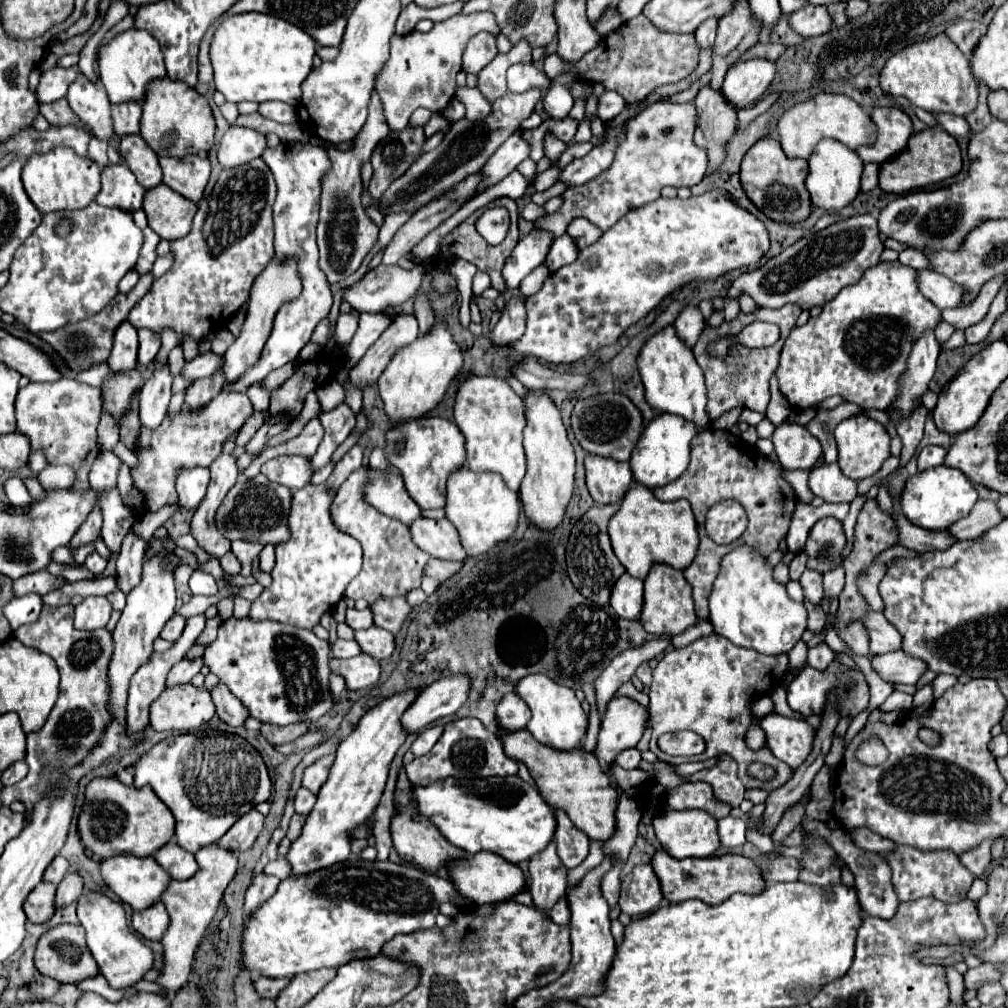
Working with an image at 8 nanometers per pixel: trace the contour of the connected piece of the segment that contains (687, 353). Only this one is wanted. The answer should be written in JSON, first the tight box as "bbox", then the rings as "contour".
{"bbox":[637,327,711,431],"contour":[[[665,327],[655,337],[651,337],[639,357],[637,357],[641,381],[645,385],[647,403],[659,413],[673,413],[683,417],[685,421],[695,423],[699,431],[709,429],[711,417],[707,417],[707,387],[701,367],[697,365],[691,349],[683,345],[683,341],[675,335],[673,327]]]}

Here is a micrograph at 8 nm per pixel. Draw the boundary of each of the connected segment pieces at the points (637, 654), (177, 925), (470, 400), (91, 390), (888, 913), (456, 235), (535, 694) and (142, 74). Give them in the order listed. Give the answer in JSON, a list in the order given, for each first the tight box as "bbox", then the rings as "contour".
[{"bbox":[595,639,671,713],"contour":[[[651,639],[639,647],[631,647],[623,653],[619,653],[607,667],[605,671],[599,675],[599,679],[595,681],[595,691],[597,691],[597,707],[603,713],[605,705],[615,697],[615,691],[633,677],[635,669],[645,663],[651,661],[653,657],[661,655],[667,651],[667,647],[671,645],[669,639]]]},{"bbox":[157,845,237,995],"contour":[[[207,845],[207,847],[199,849],[195,853],[195,861],[199,865],[199,871],[191,879],[171,881],[171,885],[167,885],[167,889],[163,891],[163,905],[171,917],[171,921],[161,939],[161,943],[165,947],[167,965],[163,965],[163,975],[157,979],[157,983],[167,989],[167,995],[175,993],[179,987],[183,987],[187,983],[191,963],[195,957],[195,949],[197,949],[203,933],[207,931],[209,923],[213,921],[219,901],[223,897],[223,891],[229,885],[229,881],[233,879],[235,869],[237,869],[237,855],[231,851],[225,851],[217,845]]]},{"bbox":[455,377,527,491],"contour":[[[469,377],[457,393],[455,423],[465,435],[467,467],[475,473],[499,473],[511,491],[519,491],[525,477],[523,429],[527,425],[523,399],[497,377]]]},{"bbox":[15,379,101,489],"contour":[[[61,379],[57,383],[29,383],[19,389],[15,417],[17,431],[31,439],[31,451],[43,451],[49,465],[71,465],[75,469],[77,477],[71,489],[91,489],[87,473],[91,461],[99,457],[97,425],[101,417],[101,389],[75,379]]]},{"bbox":[819,829,897,919],"contour":[[[825,829],[819,833],[819,837],[825,837],[831,847],[837,851],[837,855],[847,863],[847,867],[851,869],[851,873],[855,875],[855,889],[857,889],[857,897],[859,897],[859,903],[863,907],[863,911],[867,915],[877,915],[877,917],[883,917],[883,919],[889,919],[895,915],[897,911],[897,895],[891,887],[891,867],[887,867],[887,859],[883,855],[877,855],[877,853],[871,853],[871,851],[863,851],[859,849],[857,845],[853,843],[843,843],[843,833],[825,833]]]},{"bbox":[429,197,519,293],"contour":[[[501,197],[501,199],[497,199],[495,203],[507,207],[507,209],[509,209],[509,215],[511,215],[511,227],[509,227],[509,233],[507,233],[507,237],[505,237],[503,243],[499,243],[497,247],[493,247],[493,245],[489,245],[489,243],[487,243],[487,241],[475,231],[475,219],[483,213],[483,209],[477,209],[467,221],[463,221],[461,225],[457,225],[449,235],[445,235],[445,237],[441,239],[441,243],[439,243],[439,251],[437,251],[437,255],[435,255],[429,263],[431,263],[431,265],[437,265],[437,261],[441,261],[441,263],[449,263],[453,257],[465,259],[465,261],[473,263],[477,269],[489,273],[489,277],[491,277],[491,287],[503,293],[503,291],[507,291],[507,285],[505,285],[505,281],[503,281],[501,269],[503,269],[503,265],[505,265],[505,259],[511,255],[513,247],[515,247],[517,241],[519,241],[519,229],[517,229],[519,209],[517,209],[517,203],[515,203],[513,199],[509,199],[509,197]]]},{"bbox":[517,673,587,751],"contour":[[[537,673],[523,677],[517,685],[517,695],[529,705],[531,709],[531,719],[527,723],[527,729],[533,733],[533,737],[553,749],[559,751],[573,751],[579,749],[583,743],[583,737],[587,733],[587,713],[583,711],[581,703],[577,701],[573,689],[557,685],[549,677]]]},{"bbox":[97,29,167,103],"contour":[[[127,29],[123,33],[115,35],[107,45],[103,45],[99,49],[97,69],[99,69],[99,79],[105,87],[111,103],[139,101],[139,99],[143,99],[143,91],[149,81],[167,75],[159,41],[155,41],[155,37],[151,37],[143,29]]]}]

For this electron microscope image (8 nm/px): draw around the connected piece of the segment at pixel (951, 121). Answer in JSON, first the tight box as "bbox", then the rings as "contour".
{"bbox":[941,113,970,138],"contour":[[[943,113],[941,127],[955,138],[965,138],[970,134],[970,127],[965,117]]]}

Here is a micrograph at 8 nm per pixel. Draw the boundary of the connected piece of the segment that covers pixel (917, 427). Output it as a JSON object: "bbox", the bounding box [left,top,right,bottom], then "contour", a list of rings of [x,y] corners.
{"bbox":[897,405,927,469],"contour":[[[921,405],[911,417],[907,417],[905,421],[901,421],[897,425],[897,435],[901,437],[903,441],[903,449],[901,449],[901,463],[899,463],[899,469],[903,469],[909,459],[915,455],[915,449],[923,437],[923,425],[925,425],[925,419],[927,419],[927,411],[925,407]]]}

